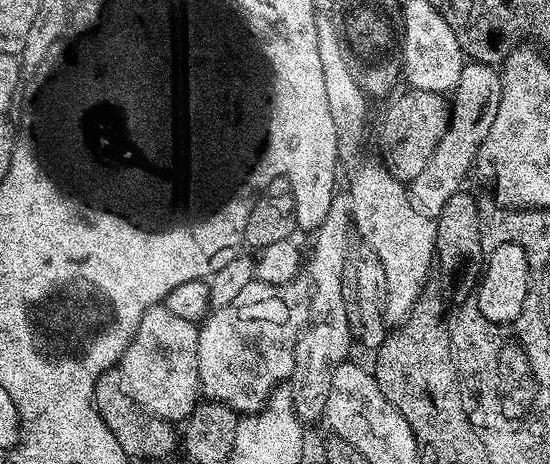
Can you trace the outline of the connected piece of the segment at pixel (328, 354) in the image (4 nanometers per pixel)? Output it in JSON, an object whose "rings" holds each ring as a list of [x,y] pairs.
{"rings":[[[335,194],[331,198],[331,207],[327,209],[327,218],[323,218],[323,222],[312,233],[313,236],[313,249],[307,252],[307,270],[309,266],[309,280],[307,279],[307,287],[309,289],[309,322],[305,325],[305,330],[302,332],[301,337],[297,340],[295,346],[295,366],[293,372],[290,374],[287,381],[288,387],[293,389],[293,401],[295,402],[295,414],[303,422],[310,422],[309,420],[320,421],[325,415],[325,407],[327,406],[327,394],[331,394],[331,378],[335,374],[335,370],[341,364],[346,363],[350,359],[349,347],[352,346],[353,340],[355,344],[355,332],[351,329],[351,321],[347,318],[346,307],[343,302],[342,281],[343,281],[343,266],[351,258],[349,252],[349,232],[351,236],[351,229],[353,228],[353,211],[351,210],[351,198],[347,194]]]}

